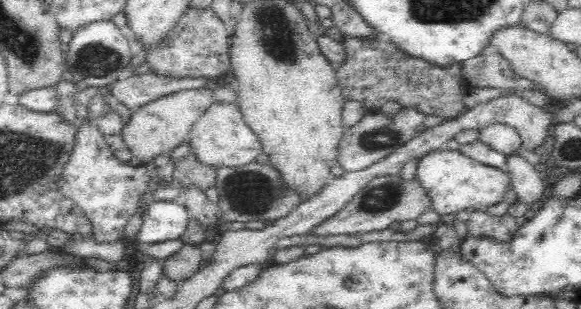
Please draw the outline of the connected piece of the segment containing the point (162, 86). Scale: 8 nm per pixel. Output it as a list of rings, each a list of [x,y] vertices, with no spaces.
[[[147,73],[118,77],[118,80],[113,80],[106,85],[106,90],[116,100],[132,108],[132,106],[142,106],[171,92],[184,89],[200,90],[211,86],[211,84],[209,79],[202,77],[173,80],[173,78],[158,78],[152,76],[152,73]]]

